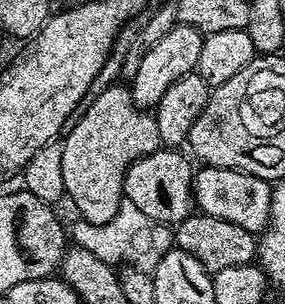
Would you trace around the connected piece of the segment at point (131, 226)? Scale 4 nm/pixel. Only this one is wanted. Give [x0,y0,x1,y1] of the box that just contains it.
[69,202,173,272]

